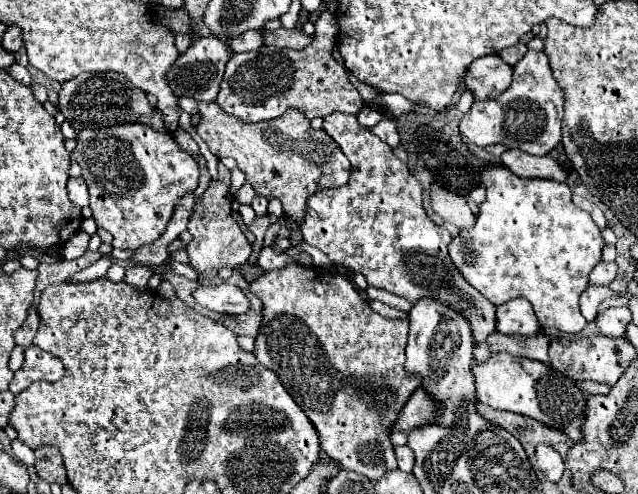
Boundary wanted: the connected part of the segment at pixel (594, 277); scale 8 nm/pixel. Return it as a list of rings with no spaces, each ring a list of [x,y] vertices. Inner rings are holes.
[[[600,261],[592,273],[590,273],[590,283],[592,285],[610,285],[618,275],[618,263],[616,261]]]

